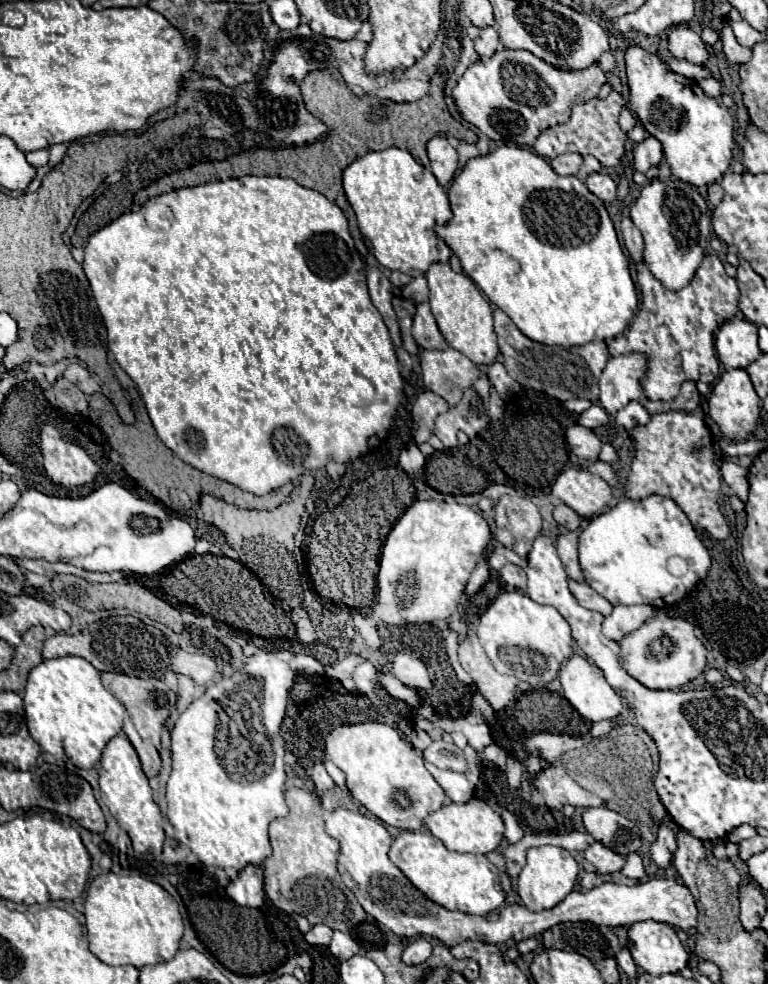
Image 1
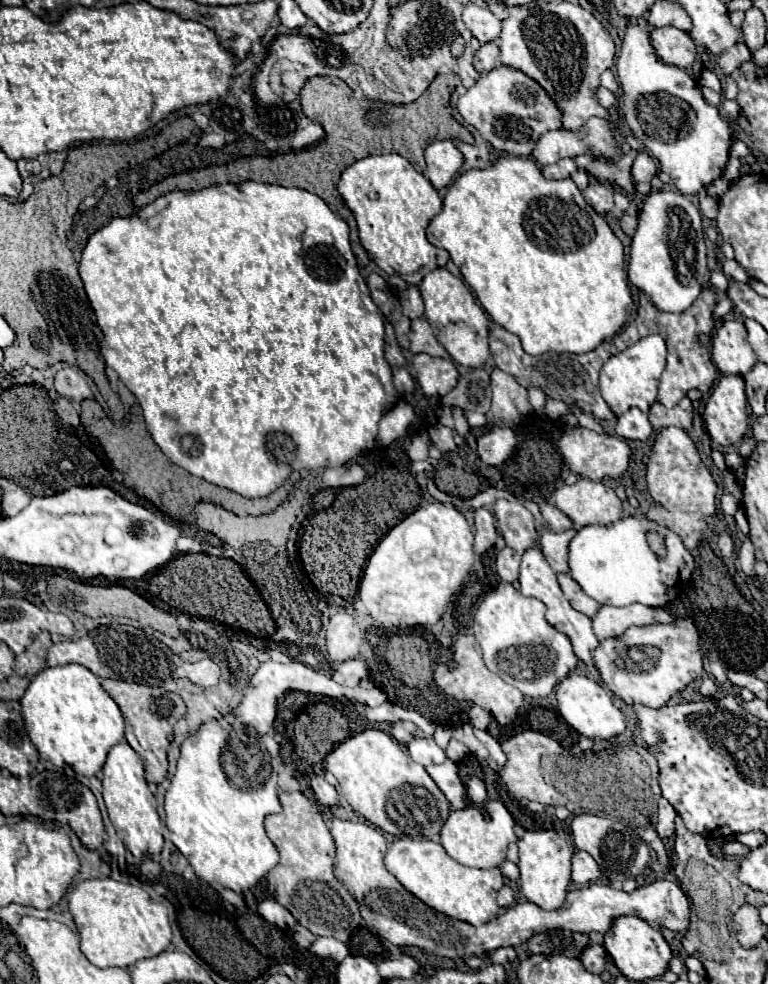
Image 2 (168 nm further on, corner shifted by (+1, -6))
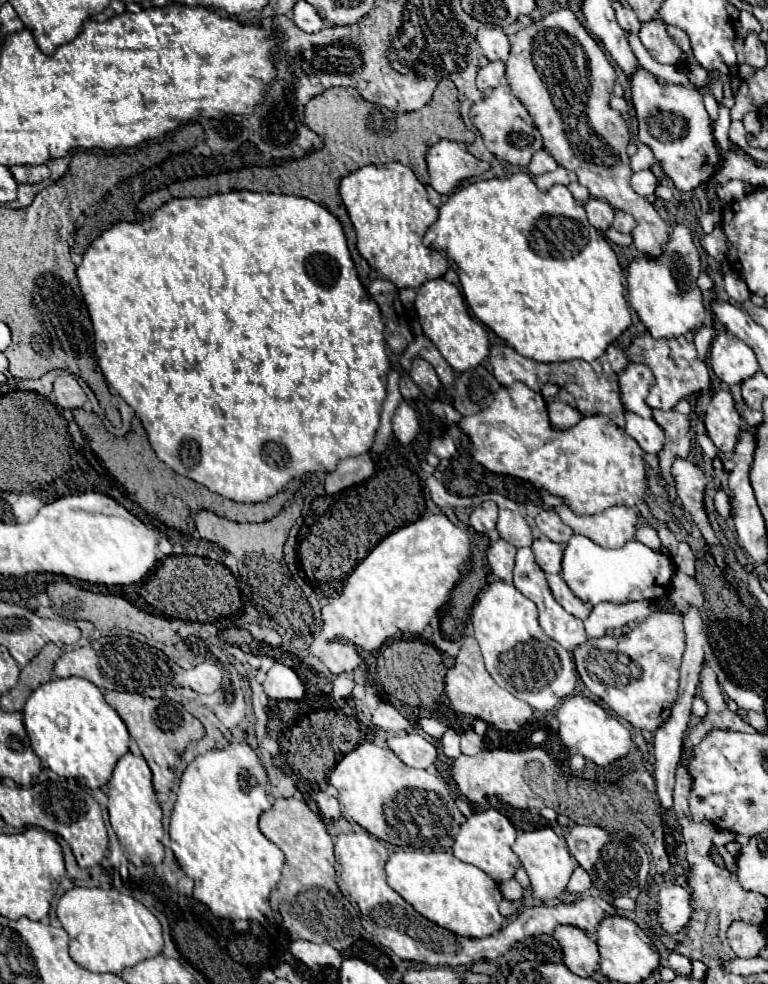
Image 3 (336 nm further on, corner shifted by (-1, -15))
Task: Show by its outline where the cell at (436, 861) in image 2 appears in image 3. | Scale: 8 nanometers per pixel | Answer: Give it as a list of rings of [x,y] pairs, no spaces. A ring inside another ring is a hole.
[[[403,847],[389,855],[387,883],[429,921],[461,937],[489,937],[501,929],[499,885],[475,865],[459,861],[449,851],[423,851]]]

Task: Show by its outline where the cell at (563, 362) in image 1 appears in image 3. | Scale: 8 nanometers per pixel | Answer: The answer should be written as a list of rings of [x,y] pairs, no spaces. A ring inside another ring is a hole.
[[[615,343],[609,345],[607,351],[599,359],[595,359],[595,367],[587,361],[581,361],[581,359],[563,361],[563,363],[539,363],[539,361],[533,361],[533,359],[519,355],[509,345],[493,345],[491,353],[489,353],[489,361],[491,361],[491,367],[493,367],[493,375],[501,385],[511,385],[515,381],[523,381],[533,391],[541,391],[541,387],[545,383],[557,383],[559,387],[565,387],[573,395],[577,409],[583,415],[605,413],[617,425],[623,425],[625,409],[623,409],[623,403],[621,403],[621,395],[619,395],[619,375],[617,373],[623,371],[629,365],[629,359],[627,359],[625,351]]]

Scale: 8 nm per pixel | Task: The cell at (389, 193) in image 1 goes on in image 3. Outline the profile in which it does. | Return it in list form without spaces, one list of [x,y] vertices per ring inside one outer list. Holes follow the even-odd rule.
[[[387,163],[387,165],[367,165],[357,169],[355,173],[343,177],[341,187],[339,187],[341,199],[347,207],[347,213],[353,221],[353,227],[357,231],[357,249],[363,255],[363,259],[379,271],[385,279],[393,281],[399,289],[401,287],[421,287],[429,279],[439,279],[447,271],[449,263],[447,259],[435,251],[423,245],[423,235],[437,221],[437,207],[429,203],[425,187],[417,181],[415,173],[401,165],[401,163]]]

